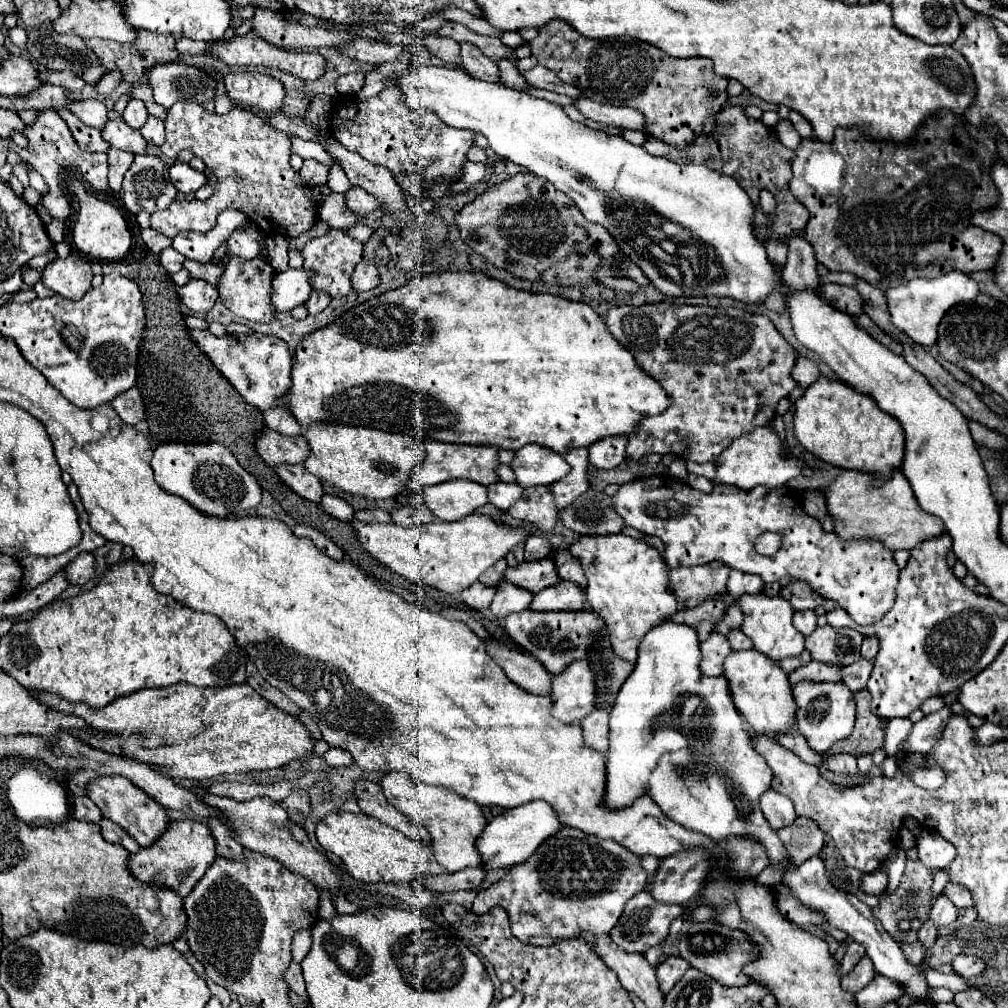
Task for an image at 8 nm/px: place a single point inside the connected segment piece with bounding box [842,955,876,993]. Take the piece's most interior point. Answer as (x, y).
(863, 971)

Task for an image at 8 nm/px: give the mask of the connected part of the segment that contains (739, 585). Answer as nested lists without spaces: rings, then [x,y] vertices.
[[[730,569],[730,577],[726,583],[726,593],[734,599],[738,599],[742,593],[760,593],[764,581],[758,579],[758,575],[746,575],[742,571]]]

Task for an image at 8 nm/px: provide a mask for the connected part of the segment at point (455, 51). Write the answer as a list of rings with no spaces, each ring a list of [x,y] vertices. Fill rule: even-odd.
[[[424,37],[422,45],[426,45],[426,49],[430,51],[430,55],[438,57],[440,61],[448,63],[451,66],[464,67],[462,59],[460,59],[460,45],[454,39],[448,37]]]

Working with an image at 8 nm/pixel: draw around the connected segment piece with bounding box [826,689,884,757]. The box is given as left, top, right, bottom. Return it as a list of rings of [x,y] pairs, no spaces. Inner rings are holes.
[[[862,689],[854,693],[856,701],[856,725],[850,737],[846,737],[842,743],[836,743],[828,755],[836,753],[850,753],[850,755],[864,755],[874,753],[874,749],[884,745],[884,723],[870,711],[870,693],[868,689]]]

